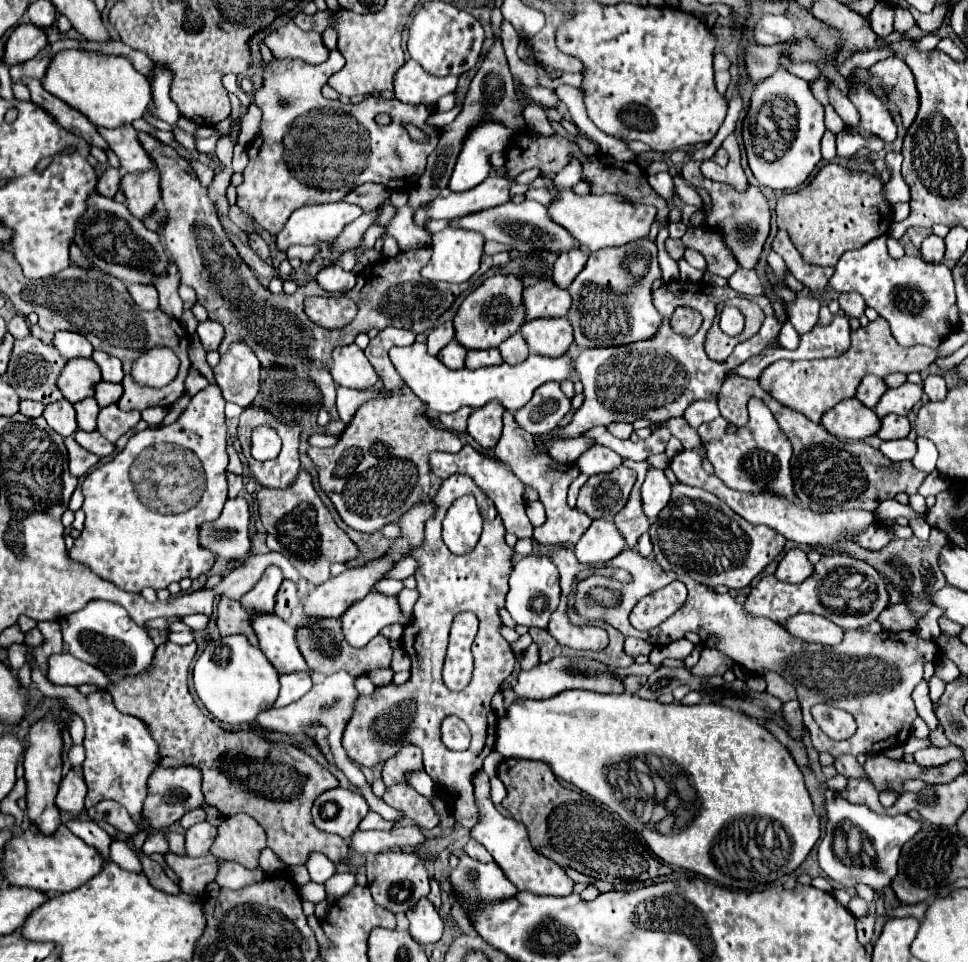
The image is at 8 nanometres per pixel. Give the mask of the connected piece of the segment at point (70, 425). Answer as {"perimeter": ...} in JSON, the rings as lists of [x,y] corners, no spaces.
{"perimeter":[[[59,400],[59,402],[49,404],[43,412],[43,418],[63,438],[71,436],[77,430],[77,418],[75,418],[73,404],[67,402],[67,400]]]}

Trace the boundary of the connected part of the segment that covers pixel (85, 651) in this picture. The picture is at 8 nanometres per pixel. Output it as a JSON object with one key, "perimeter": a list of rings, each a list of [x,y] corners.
{"perimeter":[[[91,600],[87,608],[67,616],[61,622],[61,634],[63,642],[69,646],[69,654],[97,666],[109,676],[131,676],[145,672],[151,666],[153,652],[157,648],[147,636],[147,630],[139,628],[123,606],[107,600]]]}

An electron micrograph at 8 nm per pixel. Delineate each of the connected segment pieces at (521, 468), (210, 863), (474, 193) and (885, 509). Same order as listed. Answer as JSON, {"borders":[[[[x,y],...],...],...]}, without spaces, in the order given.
{"borders":[[[[511,412],[503,414],[503,430],[494,452],[499,460],[503,458],[507,464],[511,464],[513,472],[519,476],[519,480],[525,482],[525,486],[533,488],[539,494],[539,500],[547,510],[545,524],[541,524],[533,530],[533,540],[537,540],[539,544],[547,544],[547,546],[575,546],[591,524],[591,518],[587,514],[583,514],[579,510],[571,510],[567,506],[567,500],[565,500],[569,484],[581,474],[579,466],[575,462],[573,464],[561,464],[555,458],[551,458],[549,452],[537,450],[535,438],[529,436],[529,432],[523,430],[515,422]]],[[[169,852],[165,860],[171,866],[171,870],[179,876],[181,892],[191,896],[201,896],[205,892],[205,886],[217,878],[217,872],[223,864],[223,860],[215,858],[211,852],[201,858],[177,856]]],[[[531,168],[521,172],[515,178],[485,178],[479,186],[467,192],[451,192],[447,198],[435,198],[427,210],[417,210],[415,222],[425,224],[425,218],[457,218],[463,214],[479,212],[483,208],[493,208],[511,200],[509,188],[513,184],[531,184],[537,176],[541,176],[539,168]]],[[[895,499],[882,501],[875,513],[879,519],[895,520],[896,518],[903,516],[905,518],[909,518],[909,520],[913,520],[913,518],[923,518],[923,520],[925,520],[925,514],[915,512],[915,510],[913,510],[913,508],[908,504],[901,504]]]]}

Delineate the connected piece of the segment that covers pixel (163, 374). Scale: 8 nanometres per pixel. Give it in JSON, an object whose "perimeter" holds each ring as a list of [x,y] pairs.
{"perimeter":[[[155,346],[135,358],[131,366],[131,378],[149,388],[163,388],[175,380],[179,372],[179,358],[167,346]]]}

